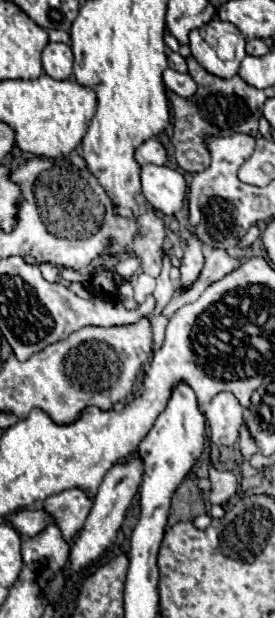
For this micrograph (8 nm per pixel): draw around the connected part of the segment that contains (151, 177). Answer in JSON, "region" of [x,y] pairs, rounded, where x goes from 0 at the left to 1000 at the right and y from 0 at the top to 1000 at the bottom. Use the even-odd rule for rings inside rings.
{"region":[[[531,265],[516,272],[516,314],[560,340],[625,350],[662,337],[676,317],[669,285],[611,269]]]}

